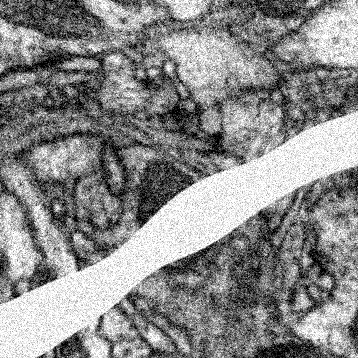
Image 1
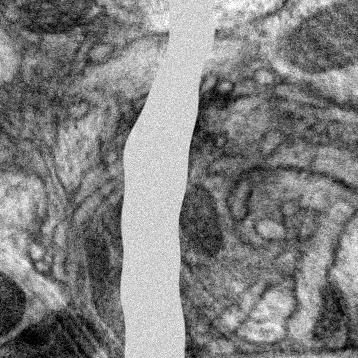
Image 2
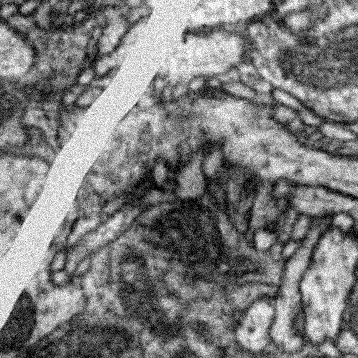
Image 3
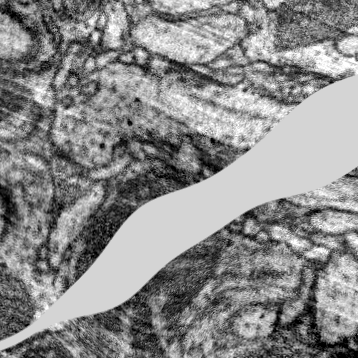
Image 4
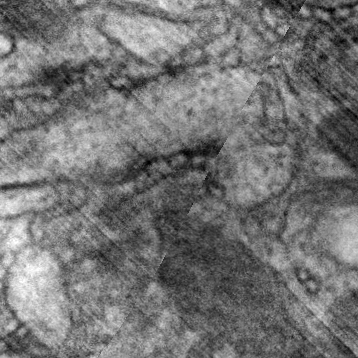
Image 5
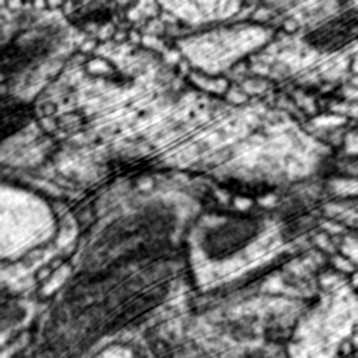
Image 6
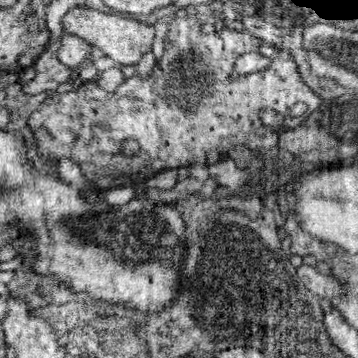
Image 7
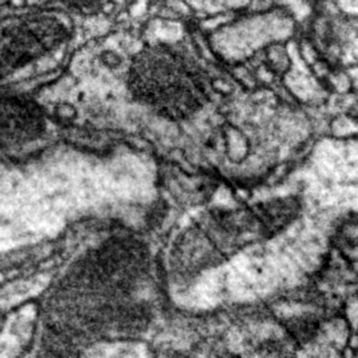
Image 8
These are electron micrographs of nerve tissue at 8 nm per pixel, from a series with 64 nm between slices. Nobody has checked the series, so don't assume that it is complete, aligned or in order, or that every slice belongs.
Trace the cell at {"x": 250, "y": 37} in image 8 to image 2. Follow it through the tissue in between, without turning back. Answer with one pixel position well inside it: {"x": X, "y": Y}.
{"x": 137, "y": 68}

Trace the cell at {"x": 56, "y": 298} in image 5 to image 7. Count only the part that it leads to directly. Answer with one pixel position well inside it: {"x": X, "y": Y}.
{"x": 38, "y": 355}

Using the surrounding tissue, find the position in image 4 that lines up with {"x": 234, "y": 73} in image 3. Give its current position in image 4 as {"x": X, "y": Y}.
{"x": 216, "y": 59}

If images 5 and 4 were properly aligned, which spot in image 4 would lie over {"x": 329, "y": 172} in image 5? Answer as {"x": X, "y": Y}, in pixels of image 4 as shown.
{"x": 16, "y": 132}

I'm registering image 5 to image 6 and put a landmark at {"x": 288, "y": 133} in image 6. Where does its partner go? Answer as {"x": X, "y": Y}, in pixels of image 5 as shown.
{"x": 71, "y": 116}

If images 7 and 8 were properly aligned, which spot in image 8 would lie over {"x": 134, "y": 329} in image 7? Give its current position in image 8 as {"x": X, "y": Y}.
{"x": 219, "y": 318}

